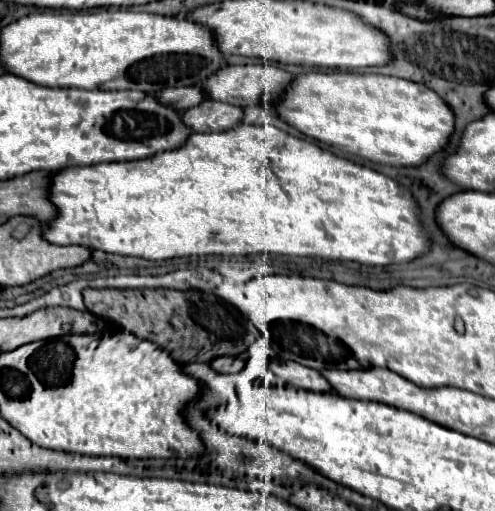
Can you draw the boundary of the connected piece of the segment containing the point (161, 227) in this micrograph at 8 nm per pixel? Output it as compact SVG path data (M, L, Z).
M238 125L220 133L192 133L180 149L156 153L138 161L118 161L118 163L98 163L90 167L68 167L52 177L52 189L48 197L58 209L58 217L46 223L44 239L52 245L84 245L88 249L100 249L104 253L142 257L150 261L164 261L172 257L190 257L190 255L254 255L254 253L278 253L292 257L324 257L336 261L358 261L366 265L390 265L406 263L428 251L428 235L418 219L418 203L412 193L392 181L390 177L342 159L330 151L322 151L316 143L298 139L270 125Z

